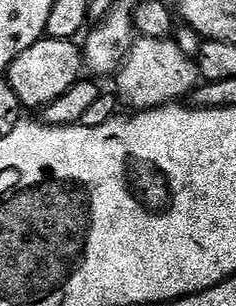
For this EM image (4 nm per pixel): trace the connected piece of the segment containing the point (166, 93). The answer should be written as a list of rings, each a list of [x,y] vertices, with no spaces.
[[[138,36],[127,59],[115,74],[115,82],[117,81],[115,93],[120,104],[130,105],[130,110],[156,109],[159,105],[177,103],[188,98],[201,80],[196,60],[184,54],[173,39]]]

